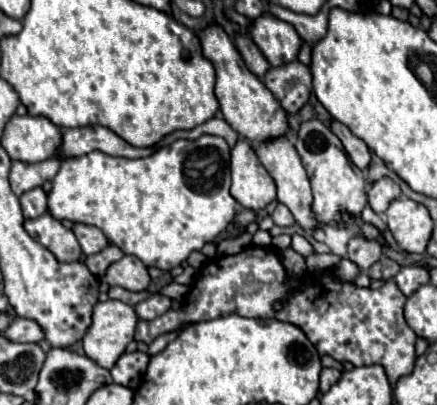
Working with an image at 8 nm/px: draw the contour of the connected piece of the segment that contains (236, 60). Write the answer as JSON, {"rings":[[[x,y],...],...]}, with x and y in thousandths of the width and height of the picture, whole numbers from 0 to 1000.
{"rings":[[[481,64],[458,79],[462,94],[462,123],[467,138],[490,158],[494,168],[494,242],[503,252],[503,277],[513,281],[513,296],[554,331],[568,351],[613,351],[618,341],[641,341],[659,331],[659,291],[654,272],[627,252],[627,232],[600,212],[600,198],[586,193],[563,158],[554,153],[554,138],[517,89],[517,79],[503,64]]]}

